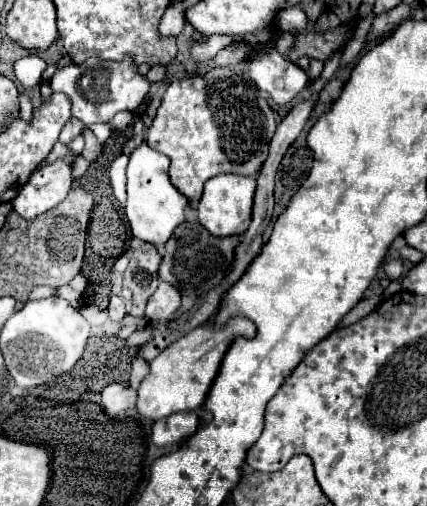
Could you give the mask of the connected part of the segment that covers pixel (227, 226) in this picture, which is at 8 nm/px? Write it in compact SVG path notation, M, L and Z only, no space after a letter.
M216 175L204 183L204 193L198 203L198 221L216 237L242 235L250 225L252 197L256 189L254 177L242 175Z

